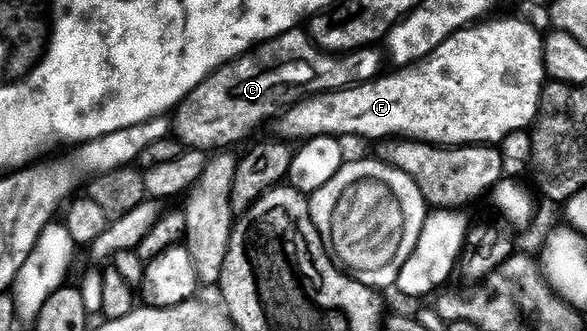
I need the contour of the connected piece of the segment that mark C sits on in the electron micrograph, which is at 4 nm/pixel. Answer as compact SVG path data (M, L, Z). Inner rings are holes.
M297 27L286 31L274 39L255 46L244 56L236 58L235 61L221 65L195 91L189 93L180 102L174 113L175 140L189 150L227 150L232 147L228 145L238 144L270 113L274 112L273 114L275 114L281 107L290 107L309 95L332 93L335 89L348 89L351 85L361 85L367 81L375 81L382 73L378 50L379 48L376 47L365 47L355 52L345 52L343 55L337 55L335 52L325 52L321 49L303 28Z

